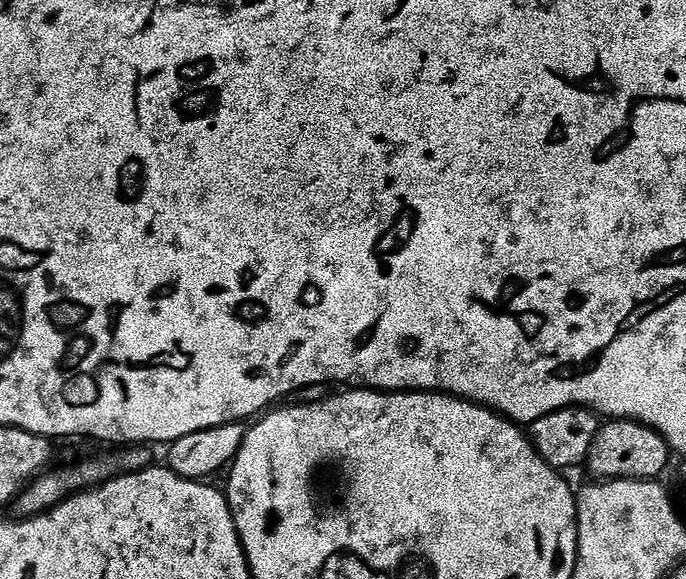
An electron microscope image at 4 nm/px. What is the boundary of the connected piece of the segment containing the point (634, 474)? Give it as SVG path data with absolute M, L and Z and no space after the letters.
M612 420L605 423L599 434L594 438L591 450L588 451L586 468L593 472L593 477L600 480L656 480L664 472L668 464L670 449L653 428L647 428L637 420Z

